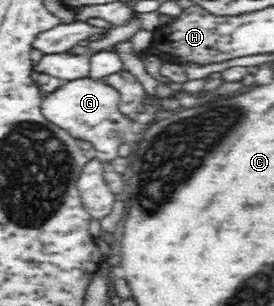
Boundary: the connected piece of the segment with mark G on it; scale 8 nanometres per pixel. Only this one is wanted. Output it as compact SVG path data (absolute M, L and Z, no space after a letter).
M86 77L66 82L52 93L44 94L41 101L41 112L43 116L56 124L59 128L65 129L77 140L87 141L95 147L95 151L102 153L110 153L117 155L116 151L121 145L121 138L118 138L123 132L130 131L133 123L136 123L128 116L125 116L118 109L120 94L114 86L108 85L106 82L94 78Z

